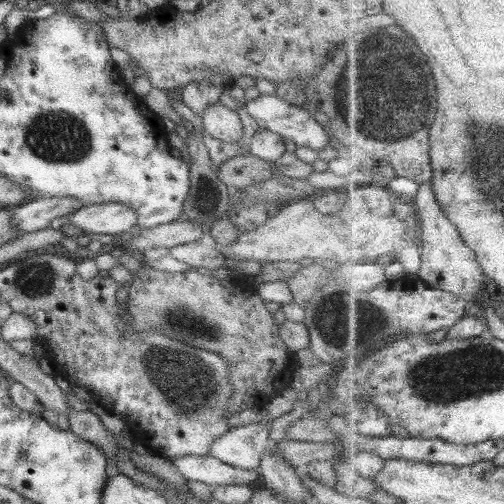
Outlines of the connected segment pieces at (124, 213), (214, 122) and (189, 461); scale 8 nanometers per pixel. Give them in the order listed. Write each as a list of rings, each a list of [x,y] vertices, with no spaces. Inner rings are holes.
[[[111,202],[82,206],[68,217],[56,217],[50,223],[50,228],[60,231],[66,224],[70,224],[92,236],[112,234],[117,237],[132,230],[137,222],[136,212],[132,208]]]
[[[218,102],[204,109],[202,122],[205,132],[224,142],[241,143],[245,140],[245,132],[240,115],[229,107]]]
[[[188,455],[172,458],[180,474],[190,481],[210,485],[249,485],[260,476],[260,470],[248,470],[226,464],[210,455]]]

